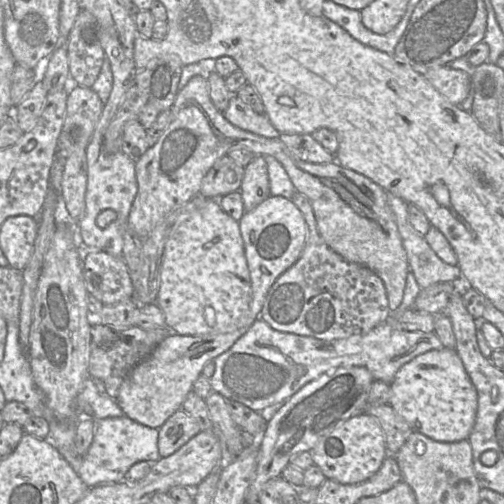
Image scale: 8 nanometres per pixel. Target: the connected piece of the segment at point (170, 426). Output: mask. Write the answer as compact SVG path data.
M183 408L177 410L159 428L158 451L160 457L175 453L201 431L199 423Z

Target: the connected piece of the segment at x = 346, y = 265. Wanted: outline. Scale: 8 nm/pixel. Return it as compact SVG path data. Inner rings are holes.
M295 191L291 200L304 216L306 243L299 259L271 286L260 318L277 331L310 336L325 341L366 334L379 324L386 322L391 312L382 280L369 268L346 261L328 247L319 234L311 202L305 195Z

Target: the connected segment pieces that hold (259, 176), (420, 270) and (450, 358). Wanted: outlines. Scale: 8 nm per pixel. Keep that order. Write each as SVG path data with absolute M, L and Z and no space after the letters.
M255 155L254 159L245 167L239 191L245 212L253 210L270 196L268 168L264 156Z
M387 193L387 204L395 218L408 258L409 270L419 287L424 289L439 282L462 283L459 266L443 262L431 249L424 236L413 229L408 219L408 203Z
M455 349L427 351L404 364L390 383L389 404L414 430L440 442L469 438L476 421L477 391Z

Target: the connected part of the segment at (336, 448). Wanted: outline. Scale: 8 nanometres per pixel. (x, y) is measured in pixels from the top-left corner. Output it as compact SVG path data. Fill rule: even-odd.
M362 412L338 425L311 450L315 465L326 476L341 484L359 484L371 478L388 455L384 432L378 419Z

